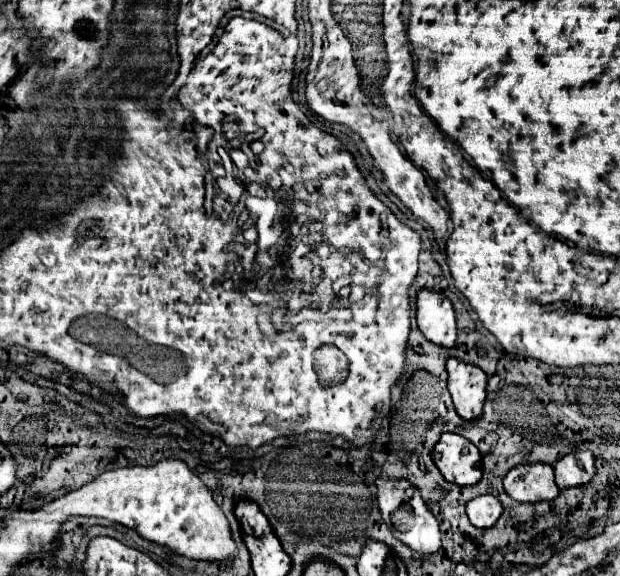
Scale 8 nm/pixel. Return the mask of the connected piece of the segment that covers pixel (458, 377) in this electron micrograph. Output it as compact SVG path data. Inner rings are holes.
M456 358L446 364L448 370L448 390L452 394L454 408L466 422L478 420L482 416L482 406L486 400L486 374Z

